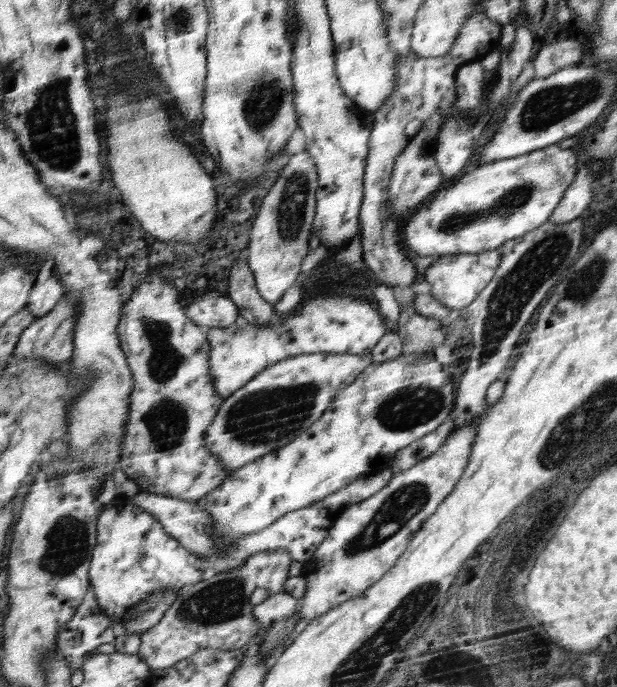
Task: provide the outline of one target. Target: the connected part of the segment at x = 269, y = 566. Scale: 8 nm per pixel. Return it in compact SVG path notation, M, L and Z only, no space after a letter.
M290 549L263 550L251 554L246 563L237 569L188 584L177 590L174 602L168 607L166 618L151 631L145 632L140 656L153 670L167 669L179 660L187 659L205 648L237 650L254 636L260 623L252 618L250 594L256 588L282 588L292 564Z

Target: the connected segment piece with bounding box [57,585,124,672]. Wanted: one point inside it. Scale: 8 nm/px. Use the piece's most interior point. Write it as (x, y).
(90, 628)

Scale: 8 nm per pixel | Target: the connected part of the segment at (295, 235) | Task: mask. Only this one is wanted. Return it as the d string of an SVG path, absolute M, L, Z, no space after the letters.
M303 151L286 159L286 166L279 170L276 182L257 212L253 249L248 258L249 269L253 272L260 298L269 303L275 303L282 294L286 294L286 290L300 276L300 264L310 252L308 232L310 224L313 224L314 206L317 206L314 194L318 194L316 188L319 188L316 166L312 164L310 155L308 151Z

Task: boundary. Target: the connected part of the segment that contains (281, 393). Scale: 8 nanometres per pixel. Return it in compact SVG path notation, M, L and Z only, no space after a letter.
M310 354L294 356L276 363L272 367L259 372L246 386L239 388L234 394L223 401L218 415L212 421L206 433L206 447L215 456L219 457L223 465L233 471L242 468L256 459L262 458L271 452L291 443L302 432L308 431L324 411L335 400L335 396L342 392L349 384L355 382L366 368L371 367L374 358L367 354Z

